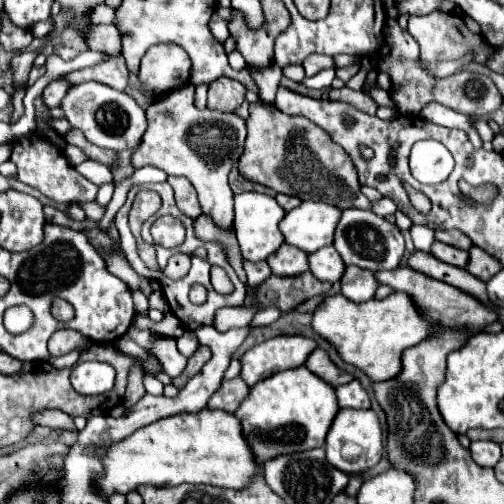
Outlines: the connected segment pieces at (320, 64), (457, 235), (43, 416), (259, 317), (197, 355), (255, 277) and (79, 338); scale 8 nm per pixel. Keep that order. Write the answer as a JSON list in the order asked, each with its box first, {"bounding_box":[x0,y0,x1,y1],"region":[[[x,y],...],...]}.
[{"bounding_box":[302,55,336,77],"region":[[[308,55],[302,65],[304,65],[304,69],[306,69],[306,77],[312,77],[312,75],[316,75],[316,73],[322,71],[322,69],[336,67],[336,65],[334,65],[334,59],[328,57],[328,55]]]},{"bounding_box":[436,229,472,249],"region":[[[436,229],[436,239],[438,241],[442,241],[442,243],[448,243],[448,245],[454,245],[454,247],[458,247],[458,249],[468,249],[468,247],[472,247],[472,241],[464,235],[464,233],[460,233],[460,231],[452,231],[452,229]]]},{"bounding_box":[32,409,74,429],"region":[[[44,409],[40,413],[32,415],[32,421],[38,425],[48,425],[48,427],[62,427],[62,429],[74,429],[74,421],[70,415],[58,411],[58,409]]]},{"bounding_box":[252,307,280,327],"region":[[[268,307],[268,309],[264,309],[264,311],[258,311],[256,315],[254,315],[254,319],[252,319],[252,327],[264,327],[264,325],[270,325],[270,323],[274,323],[276,319],[280,317],[280,311],[276,311],[274,307]]]},{"bounding_box":[172,345,211,389],"region":[[[201,345],[195,353],[188,358],[184,371],[179,376],[172,379],[172,383],[178,389],[182,389],[190,378],[201,371],[202,367],[209,361],[211,356],[210,349],[207,346]]]},{"bounding_box":[242,261,272,287],"region":[[[242,261],[242,265],[244,265],[244,271],[246,271],[246,275],[248,275],[248,285],[250,285],[250,287],[257,287],[264,279],[268,279],[268,277],[272,275],[272,271],[270,271],[270,267],[268,267],[266,261],[264,261],[264,263]]]},{"bounding_box":[48,329,92,357],"region":[[[62,329],[62,331],[56,331],[50,341],[48,341],[48,351],[52,357],[60,357],[60,355],[66,355],[68,351],[74,351],[74,349],[90,349],[92,341],[86,339],[84,335],[80,335],[78,331],[72,331],[72,329]]]}]

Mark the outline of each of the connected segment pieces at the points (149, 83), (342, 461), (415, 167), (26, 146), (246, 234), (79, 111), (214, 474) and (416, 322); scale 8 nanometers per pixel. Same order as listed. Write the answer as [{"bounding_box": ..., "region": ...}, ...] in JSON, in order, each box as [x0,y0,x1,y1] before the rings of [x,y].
[{"bounding_box":[138,43,192,97],"region":[[[160,43],[146,51],[140,63],[138,81],[146,95],[160,97],[190,83],[192,61],[176,43]]]},{"bounding_box":[326,409,382,475],"region":[[[340,409],[338,415],[334,417],[332,425],[330,425],[330,431],[326,435],[326,457],[328,461],[352,475],[352,473],[362,473],[370,467],[374,467],[380,457],[382,457],[382,429],[380,429],[380,423],[378,423],[378,417],[372,409]]]},{"bounding_box":[410,141,454,185],"region":[[[420,141],[410,153],[412,175],[426,185],[436,185],[444,181],[454,169],[454,157],[438,141]]]},{"bounding_box":[10,133,98,205],"region":[[[30,133],[26,137],[16,139],[10,159],[16,163],[17,180],[40,189],[40,193],[44,193],[48,199],[52,199],[56,203],[66,203],[66,205],[78,203],[78,205],[82,205],[82,203],[88,203],[88,201],[96,201],[98,185],[90,183],[74,167],[70,167],[64,153],[60,149],[56,149],[54,145],[50,145],[48,141],[42,141],[36,133]]]},{"bounding_box":[234,191,284,259],"region":[[[256,191],[238,193],[234,195],[234,211],[234,231],[244,259],[266,259],[284,243],[282,233],[278,229],[278,223],[284,217],[284,209],[276,203],[274,197]]]},{"bounding_box":[60,81,146,153],"region":[[[84,81],[78,85],[72,85],[66,93],[66,97],[60,103],[60,109],[64,111],[64,117],[68,123],[76,129],[80,129],[86,139],[90,139],[94,145],[112,149],[116,153],[120,151],[134,151],[142,135],[146,131],[146,113],[144,109],[124,91],[116,91],[108,85],[100,85],[98,81]]]},{"bounding_box":[86,409,262,499],"region":[[[202,409],[200,413],[180,413],[154,421],[152,425],[146,425],[136,433],[124,437],[124,441],[114,441],[104,447],[94,445],[88,447],[86,453],[96,457],[98,449],[102,449],[102,455],[98,459],[104,471],[96,479],[96,487],[100,493],[104,493],[106,499],[110,499],[110,495],[114,493],[128,495],[130,491],[138,491],[140,485],[174,487],[180,483],[204,483],[242,489],[250,483],[252,475],[262,471],[242,437],[240,421],[234,415],[216,409]]]},{"bounding_box":[312,293,428,381],"region":[[[390,293],[384,299],[352,303],[344,295],[326,297],[312,315],[312,329],[324,337],[338,355],[362,369],[372,381],[386,381],[400,373],[400,353],[428,337],[428,323],[406,293]]]}]

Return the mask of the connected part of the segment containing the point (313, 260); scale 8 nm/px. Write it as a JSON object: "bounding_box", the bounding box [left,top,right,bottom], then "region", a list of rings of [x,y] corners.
{"bounding_box":[308,245,346,283],"region":[[[332,245],[324,247],[324,249],[318,249],[316,253],[308,255],[308,263],[310,263],[310,273],[316,279],[330,281],[330,283],[340,281],[344,269],[346,269],[342,257],[336,253],[336,249]]]}

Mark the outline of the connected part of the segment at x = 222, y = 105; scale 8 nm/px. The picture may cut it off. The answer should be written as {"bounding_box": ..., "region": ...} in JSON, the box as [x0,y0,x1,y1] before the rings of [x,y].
{"bounding_box":[208,77,246,113],"region":[[[220,77],[210,83],[208,109],[220,113],[234,113],[246,101],[246,87],[239,81]]]}

